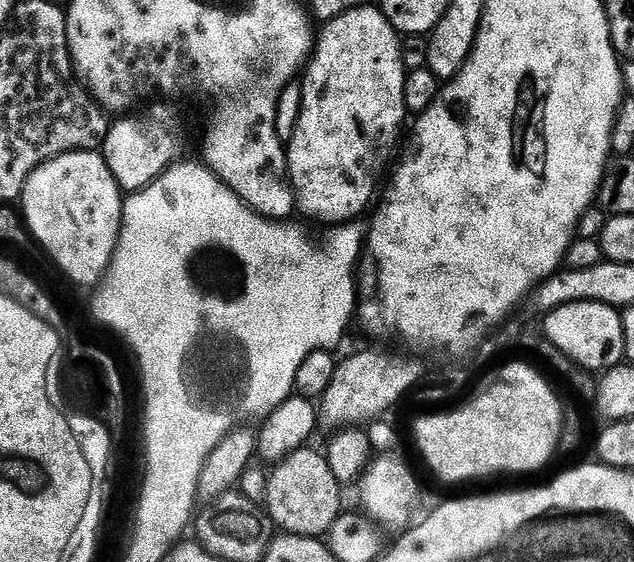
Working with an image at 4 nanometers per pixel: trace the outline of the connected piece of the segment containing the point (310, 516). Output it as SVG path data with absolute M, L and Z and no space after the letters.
M311 450L294 451L270 472L265 511L280 532L317 539L330 532L344 507L341 485L329 469L326 454Z

